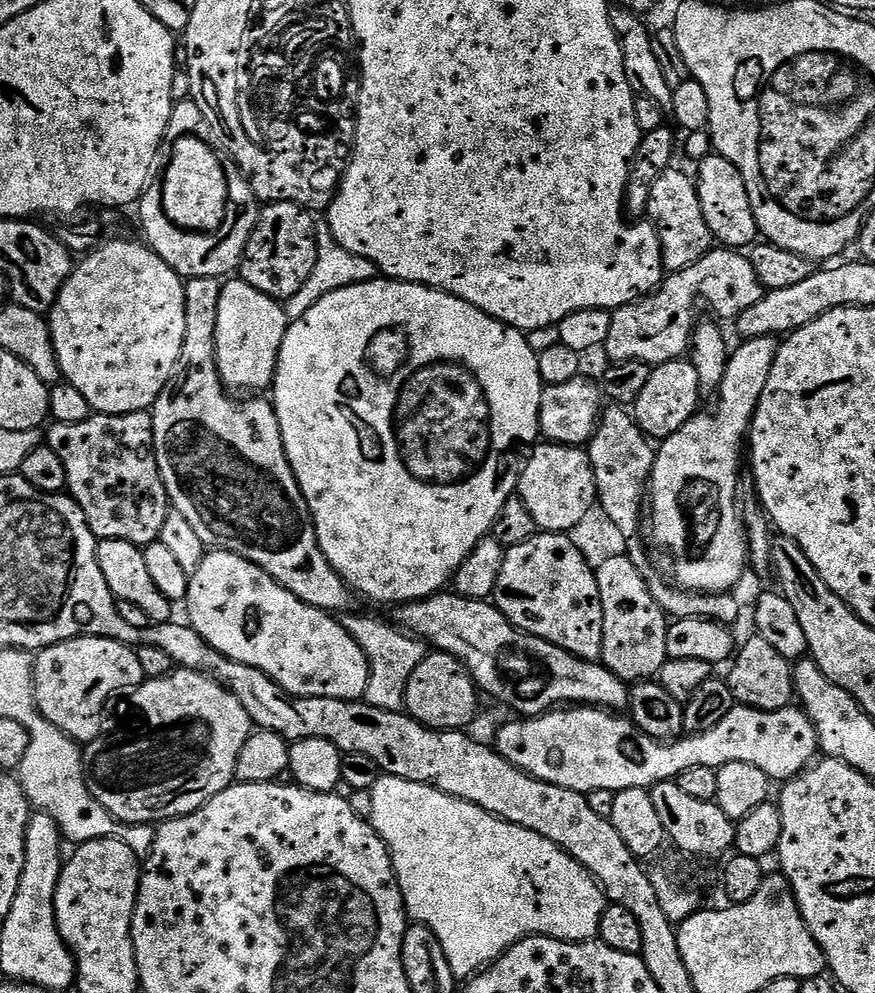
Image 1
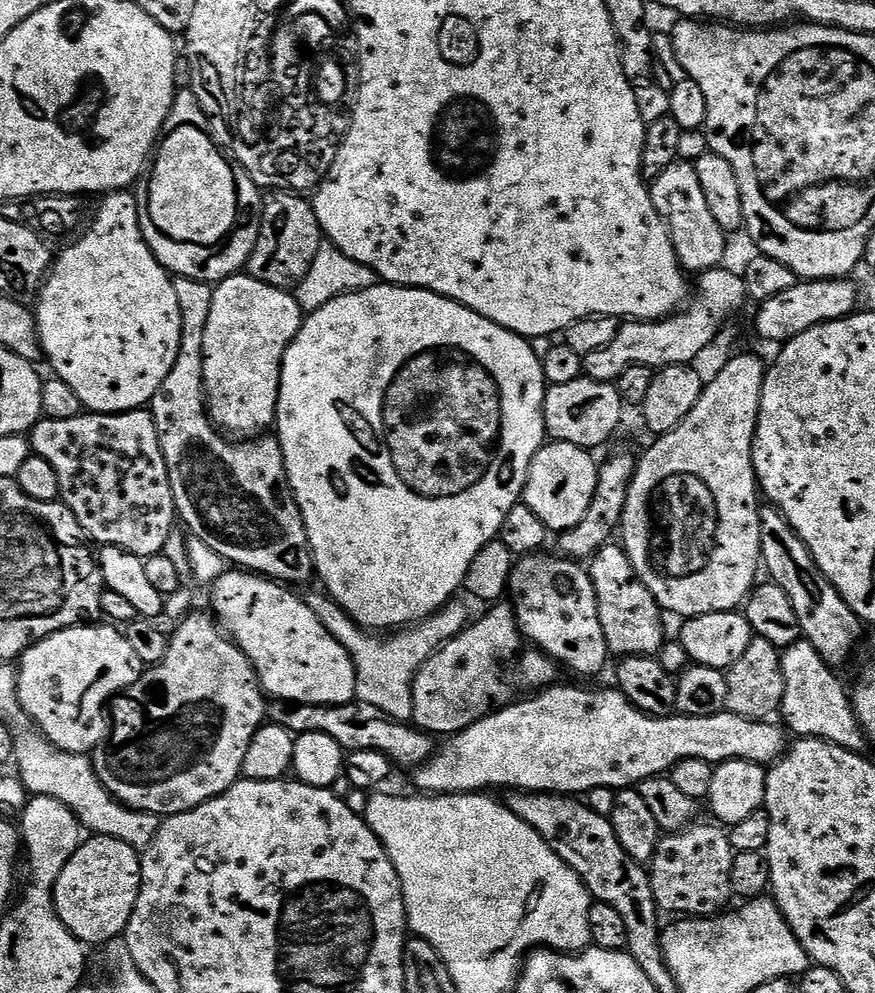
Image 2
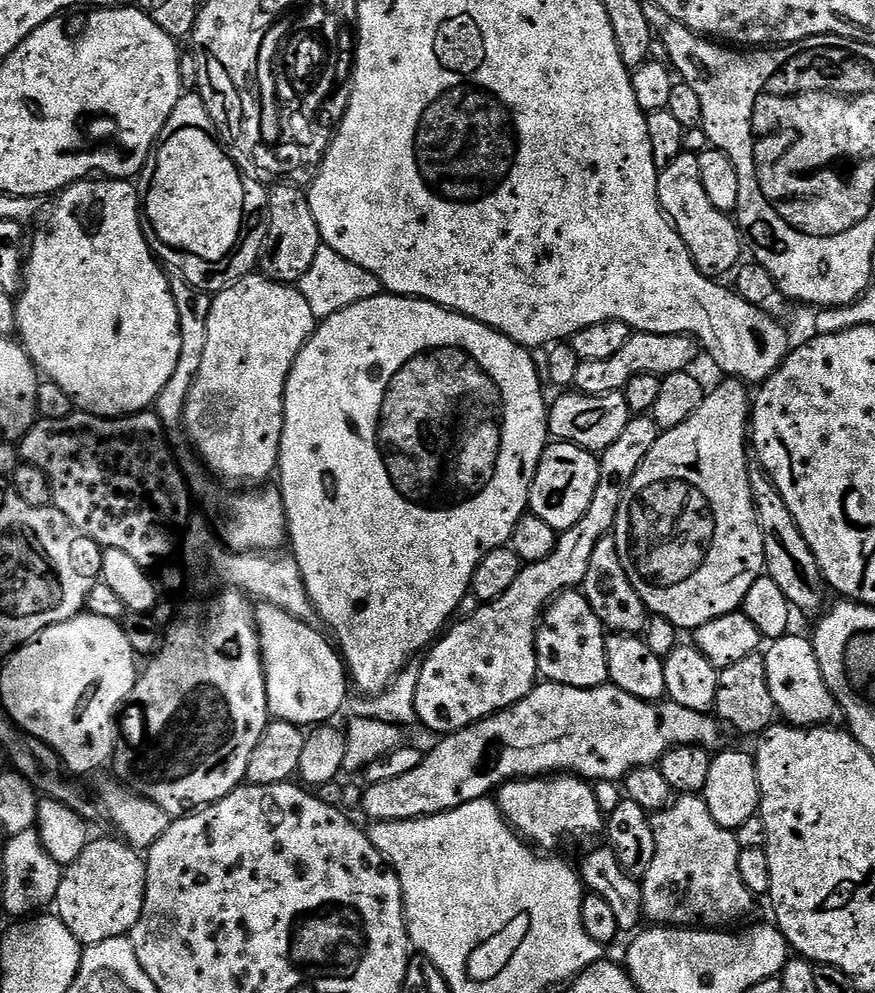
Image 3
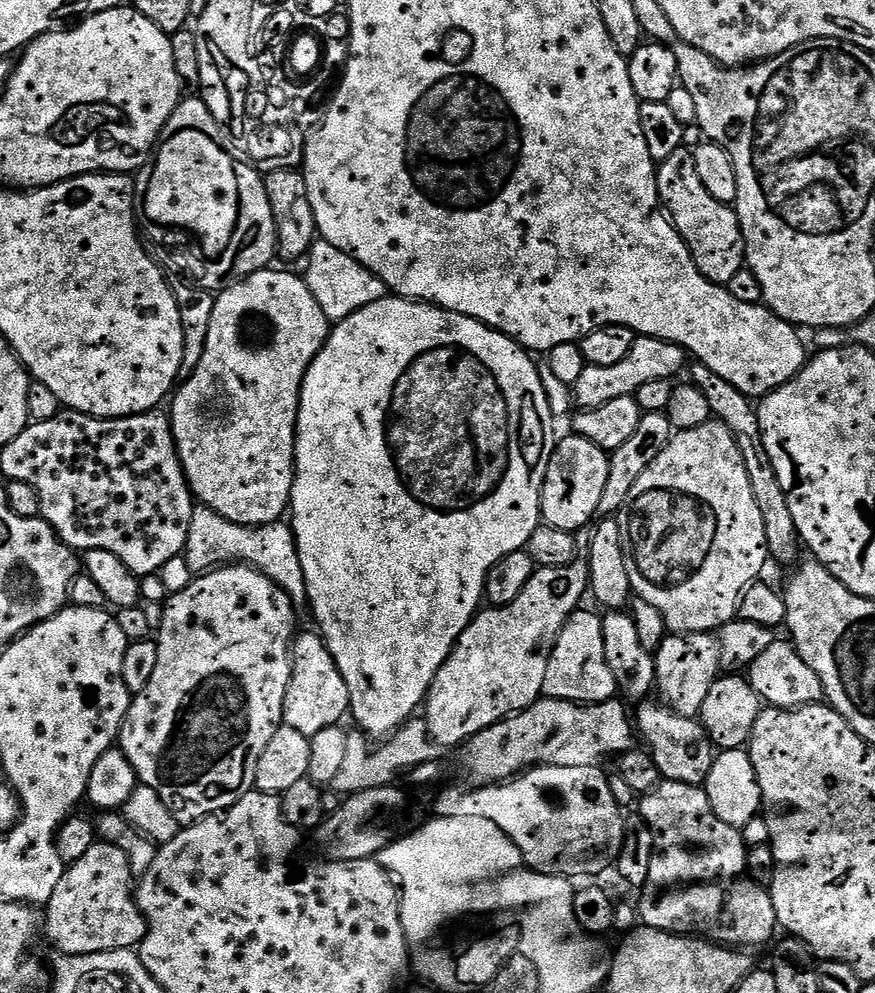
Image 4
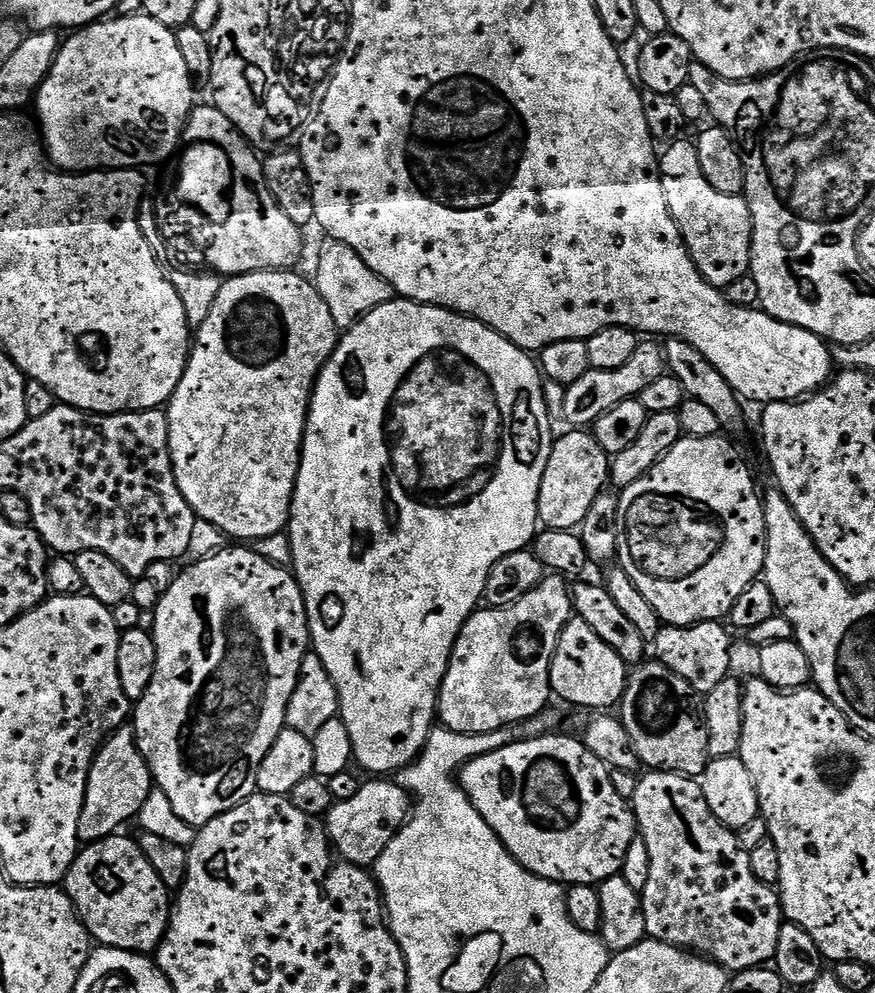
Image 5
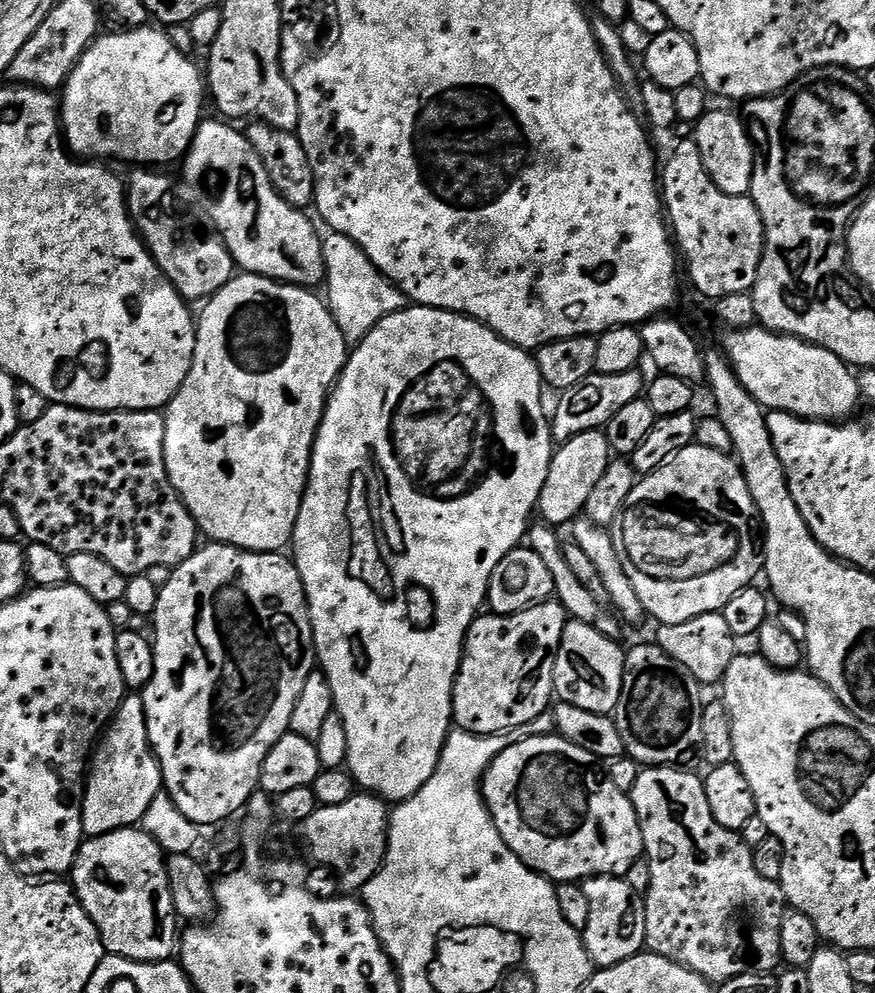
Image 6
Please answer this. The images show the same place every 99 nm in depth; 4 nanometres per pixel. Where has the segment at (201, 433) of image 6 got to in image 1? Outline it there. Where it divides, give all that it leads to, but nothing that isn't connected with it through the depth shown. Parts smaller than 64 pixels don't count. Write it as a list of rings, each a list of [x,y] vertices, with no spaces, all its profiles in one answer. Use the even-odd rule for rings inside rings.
[[[239,278],[224,284],[222,299],[218,302],[216,365],[229,393],[260,394],[263,388],[264,391],[271,389],[289,323],[281,301],[262,294],[262,290],[254,290],[254,286]]]

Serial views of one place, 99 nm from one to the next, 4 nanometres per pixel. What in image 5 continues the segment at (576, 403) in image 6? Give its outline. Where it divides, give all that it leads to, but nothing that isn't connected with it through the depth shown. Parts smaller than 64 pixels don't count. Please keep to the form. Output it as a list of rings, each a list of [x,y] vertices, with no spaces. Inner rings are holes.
[[[645,339],[634,350],[634,354],[618,370],[598,370],[593,368],[578,382],[567,385],[564,392],[564,420],[576,430],[584,430],[595,425],[606,410],[614,410],[618,402],[626,402],[640,397],[642,390],[650,386],[650,382],[655,382],[659,376],[665,375],[666,365],[664,362],[664,349],[655,339]]]

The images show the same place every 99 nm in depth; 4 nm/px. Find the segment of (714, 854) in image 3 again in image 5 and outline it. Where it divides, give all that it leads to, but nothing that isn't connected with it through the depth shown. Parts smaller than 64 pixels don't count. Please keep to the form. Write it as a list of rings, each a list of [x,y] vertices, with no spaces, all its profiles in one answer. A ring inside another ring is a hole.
[[[655,770],[644,775],[648,776],[641,775],[636,781],[636,793],[630,801],[630,807],[636,818],[639,839],[646,842],[646,850],[650,854],[650,878],[646,881],[642,893],[648,936],[653,940],[672,944],[675,948],[691,950],[713,960],[716,964],[721,964],[724,969],[732,974],[745,972],[751,968],[759,968],[775,961],[776,951],[778,950],[778,930],[782,923],[782,909],[777,889],[771,884],[763,884],[758,882],[758,878],[754,878],[754,870],[750,870],[750,858],[747,850],[738,842],[736,832],[733,829],[728,828],[722,822],[718,822],[718,818],[714,818],[710,806],[706,806],[706,798],[702,794],[699,783],[693,777],[680,776],[677,772],[657,772]]]

